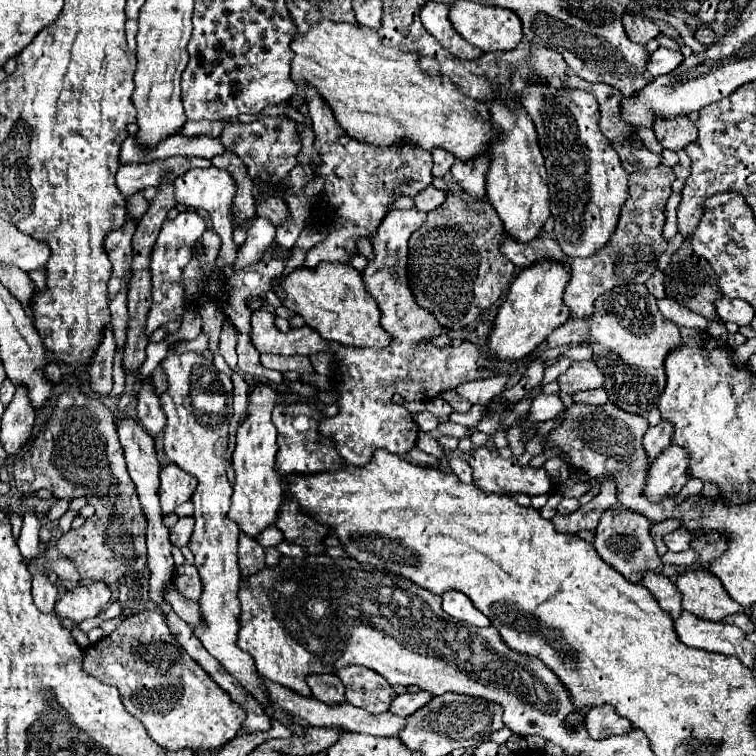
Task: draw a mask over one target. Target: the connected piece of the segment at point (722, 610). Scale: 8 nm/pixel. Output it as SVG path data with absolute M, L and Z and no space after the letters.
M705 571L681 573L675 579L683 595L683 609L709 621L723 621L727 615L741 613L743 607L729 597L723 583Z

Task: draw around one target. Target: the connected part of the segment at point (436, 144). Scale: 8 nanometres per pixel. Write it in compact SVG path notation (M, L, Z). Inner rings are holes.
M321 19L305 35L301 35L299 31L295 33L291 41L291 51L295 53L291 59L291 79L297 85L297 91L289 99L289 105L295 109L305 107L305 85L315 87L323 101L331 107L337 123L347 133L347 137L377 147L409 145L421 147L425 151L445 149L459 161L473 161L481 155L489 155L493 139L501 135L501 131L491 123L489 107L485 103L465 97L449 77L425 73L419 67L417 53L405 53L397 51L395 47L385 47L377 31L369 27Z

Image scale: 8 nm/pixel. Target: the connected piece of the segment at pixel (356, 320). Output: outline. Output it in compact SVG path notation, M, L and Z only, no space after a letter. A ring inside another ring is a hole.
M321 263L315 271L299 267L289 277L285 277L283 281L277 279L275 283L283 285L283 289L287 291L287 299L283 301L283 305L293 309L297 315L301 313L307 327L315 329L323 339L349 347L377 349L383 349L391 343L391 337L379 323L379 305L367 293L363 277L355 267L341 263Z

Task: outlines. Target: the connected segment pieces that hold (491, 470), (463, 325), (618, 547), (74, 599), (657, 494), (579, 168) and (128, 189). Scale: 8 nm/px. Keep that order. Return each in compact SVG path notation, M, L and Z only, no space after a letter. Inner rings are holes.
M483 445L479 449L473 449L471 455L469 455L469 465L473 469L473 479L475 479L475 485L487 493L525 493L529 497L535 497L535 495L545 495L545 493L551 493L555 489L555 483L551 481L551 477L547 475L547 471L541 467L541 469L533 469L529 465L519 465L515 457L511 459L503 459L497 451L497 447L491 447L491 445Z
M453 193L409 239L409 289L443 329L467 329L513 283L515 265L501 255L503 223L487 201L467 201Z
M607 509L603 515L601 515L601 521L599 521L599 527L597 527L597 535L595 535L595 549L599 553L599 557L609 563L613 569L617 569L627 581L633 581L633 583L639 583L643 579L645 573L649 571L655 571L659 565L661 565L661 559L655 551L655 543L651 543L651 537L641 537L637 539L639 533L649 533L649 527L639 531L637 527L633 529L631 525L631 511L629 509ZM633 533L635 533L635 543L629 543L633 539Z
M97 581L91 585L79 585L71 591L67 591L57 601L57 617L59 619L71 619L75 623L81 623L83 619L97 617L111 601L111 589Z
M669 445L649 467L645 479L645 497L653 503L661 503L673 497L687 483L687 463L689 455L681 447Z
M533 83L525 89L523 107L539 133L551 191L555 239L567 257L589 257L605 247L617 227L621 205L627 201L629 173L597 123L597 101L585 91L553 91Z
M169 157L149 163L123 163L115 179L119 191L129 197L145 187L159 187L163 181L173 181L193 167L211 167L211 161L201 157Z

